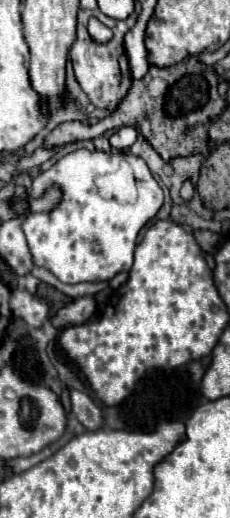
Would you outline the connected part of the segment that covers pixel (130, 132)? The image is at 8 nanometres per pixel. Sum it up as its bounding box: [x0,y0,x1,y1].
[110,126,138,150]

